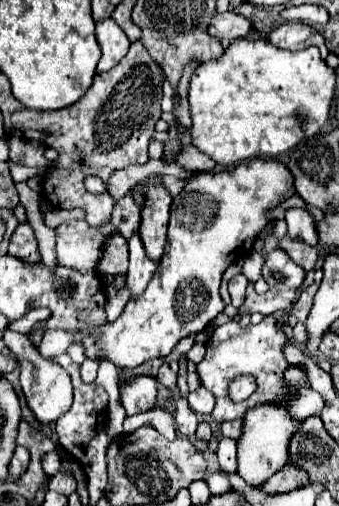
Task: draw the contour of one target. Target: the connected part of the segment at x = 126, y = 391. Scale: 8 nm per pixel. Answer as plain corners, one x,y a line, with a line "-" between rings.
127,369
117,371
119,371
121,401
127,415
135,415
157,405
157,383
153,375
149,373
131,375

